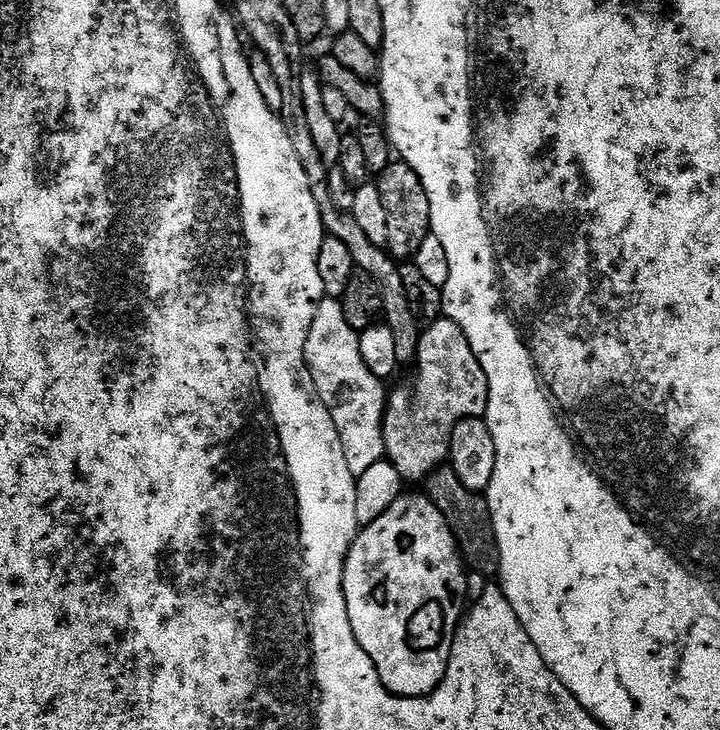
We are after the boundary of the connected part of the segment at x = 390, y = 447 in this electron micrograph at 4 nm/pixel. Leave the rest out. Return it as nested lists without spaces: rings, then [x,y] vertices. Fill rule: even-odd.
[[[441,318],[421,331],[420,345],[416,348],[414,369],[416,385],[412,389],[400,388],[389,395],[384,410],[384,455],[398,470],[401,481],[427,481],[432,473],[445,467],[452,451],[452,435],[463,420],[481,419],[488,405],[486,374],[466,342],[466,334],[452,320]]]

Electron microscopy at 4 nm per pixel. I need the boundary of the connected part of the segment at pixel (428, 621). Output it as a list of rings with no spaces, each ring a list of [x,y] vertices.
[[[401,494],[392,503],[390,510],[386,510],[386,514],[374,518],[374,522],[363,525],[357,531],[356,540],[350,546],[348,557],[344,563],[346,610],[350,618],[350,626],[354,630],[354,638],[358,638],[362,650],[366,650],[366,654],[370,654],[370,662],[374,662],[374,666],[378,670],[378,678],[384,683],[384,689],[391,692],[392,695],[405,698],[431,696],[444,680],[448,665],[452,663],[452,640],[456,636],[457,627],[462,619],[462,609],[465,607],[464,595],[468,592],[468,580],[464,577],[464,572],[466,573],[466,564],[461,557],[460,549],[456,546],[456,536],[446,522],[446,518],[438,510],[436,503],[429,500],[427,495],[408,496],[408,494]]]

